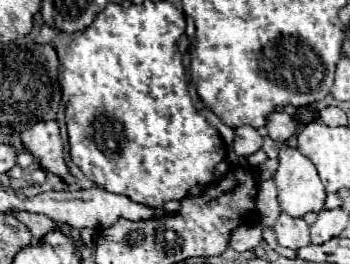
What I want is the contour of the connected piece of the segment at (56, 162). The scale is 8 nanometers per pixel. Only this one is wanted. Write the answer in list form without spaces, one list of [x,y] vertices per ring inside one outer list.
[[[41,121],[21,133],[21,143],[35,157],[35,161],[47,173],[57,175],[65,185],[71,185],[75,177],[63,159],[63,141],[59,135],[57,121]]]

